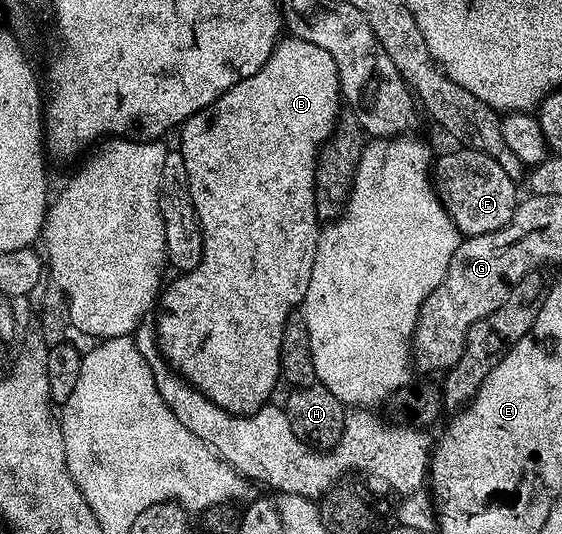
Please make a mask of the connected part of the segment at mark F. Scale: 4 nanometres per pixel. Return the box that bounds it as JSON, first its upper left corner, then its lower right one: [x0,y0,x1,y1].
[433,149,517,236]

